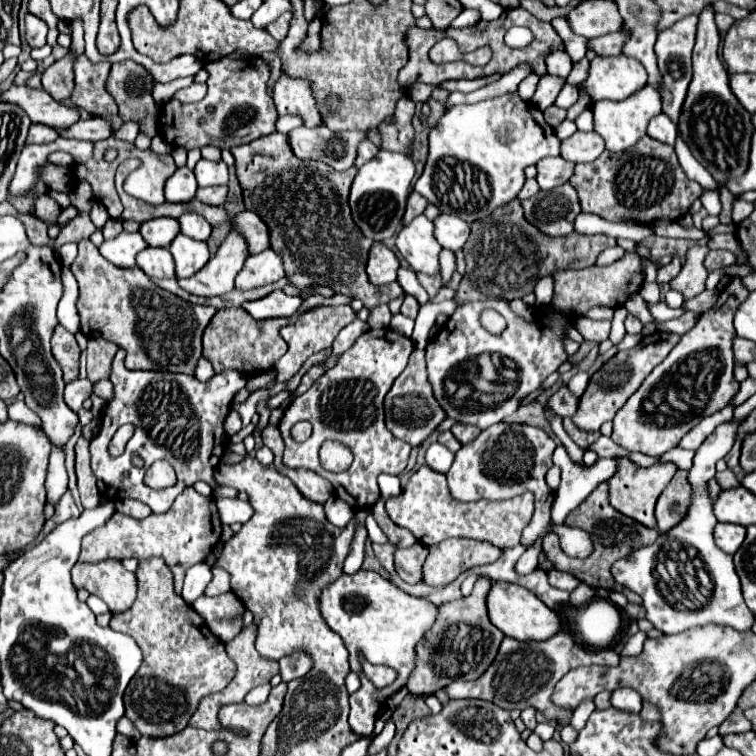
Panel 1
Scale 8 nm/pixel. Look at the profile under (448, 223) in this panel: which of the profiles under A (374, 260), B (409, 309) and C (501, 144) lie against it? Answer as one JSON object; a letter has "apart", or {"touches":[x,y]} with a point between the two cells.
{"A":"apart","B":"apart","C":{"touches":[458,215]}}

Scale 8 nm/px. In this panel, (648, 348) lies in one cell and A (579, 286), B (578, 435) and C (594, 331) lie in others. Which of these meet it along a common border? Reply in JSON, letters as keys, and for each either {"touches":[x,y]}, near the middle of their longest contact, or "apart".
{"A":"apart","B":{"touches":[582,428]},"C":"apart"}

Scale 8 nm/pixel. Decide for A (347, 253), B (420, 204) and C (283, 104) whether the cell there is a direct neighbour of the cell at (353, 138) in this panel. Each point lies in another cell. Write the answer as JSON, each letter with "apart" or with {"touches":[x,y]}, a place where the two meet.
{"A":{"touches":[296,154]},"B":"apart","C":{"touches":[312,127]}}

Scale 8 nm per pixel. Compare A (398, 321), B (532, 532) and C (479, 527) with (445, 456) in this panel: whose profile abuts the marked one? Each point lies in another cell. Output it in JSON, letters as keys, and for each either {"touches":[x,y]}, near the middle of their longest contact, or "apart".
{"A":"apart","B":{"touches":[451,464]},"C":{"touches":[435,470]}}

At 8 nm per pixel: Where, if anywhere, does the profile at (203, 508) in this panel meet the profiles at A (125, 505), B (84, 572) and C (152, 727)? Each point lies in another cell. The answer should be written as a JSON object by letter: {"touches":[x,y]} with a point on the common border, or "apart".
{"A":{"touches":[132,516]},"B":{"touches":[100,560]},"C":{"touches":[167,566]}}

